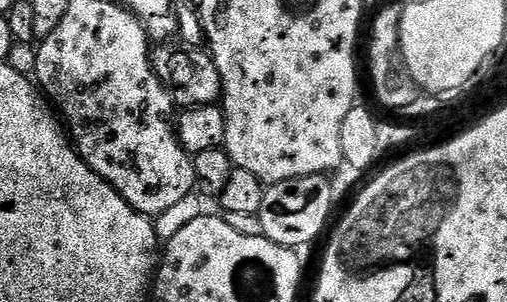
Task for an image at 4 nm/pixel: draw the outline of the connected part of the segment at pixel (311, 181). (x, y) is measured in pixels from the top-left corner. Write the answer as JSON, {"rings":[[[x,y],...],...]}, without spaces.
{"rings":[[[314,174],[313,176],[297,176],[293,180],[281,180],[272,182],[264,189],[261,208],[258,212],[258,220],[263,229],[263,237],[282,246],[300,248],[315,242],[328,229],[327,221],[331,218],[331,209],[335,206],[335,190],[331,187],[332,179],[326,174]]]}

